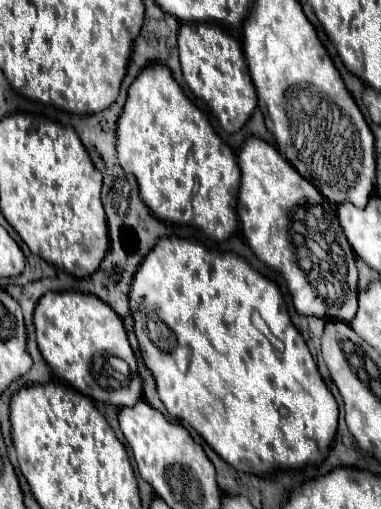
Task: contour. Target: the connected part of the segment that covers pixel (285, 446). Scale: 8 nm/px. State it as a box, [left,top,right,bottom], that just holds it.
[129,237,339,475]

